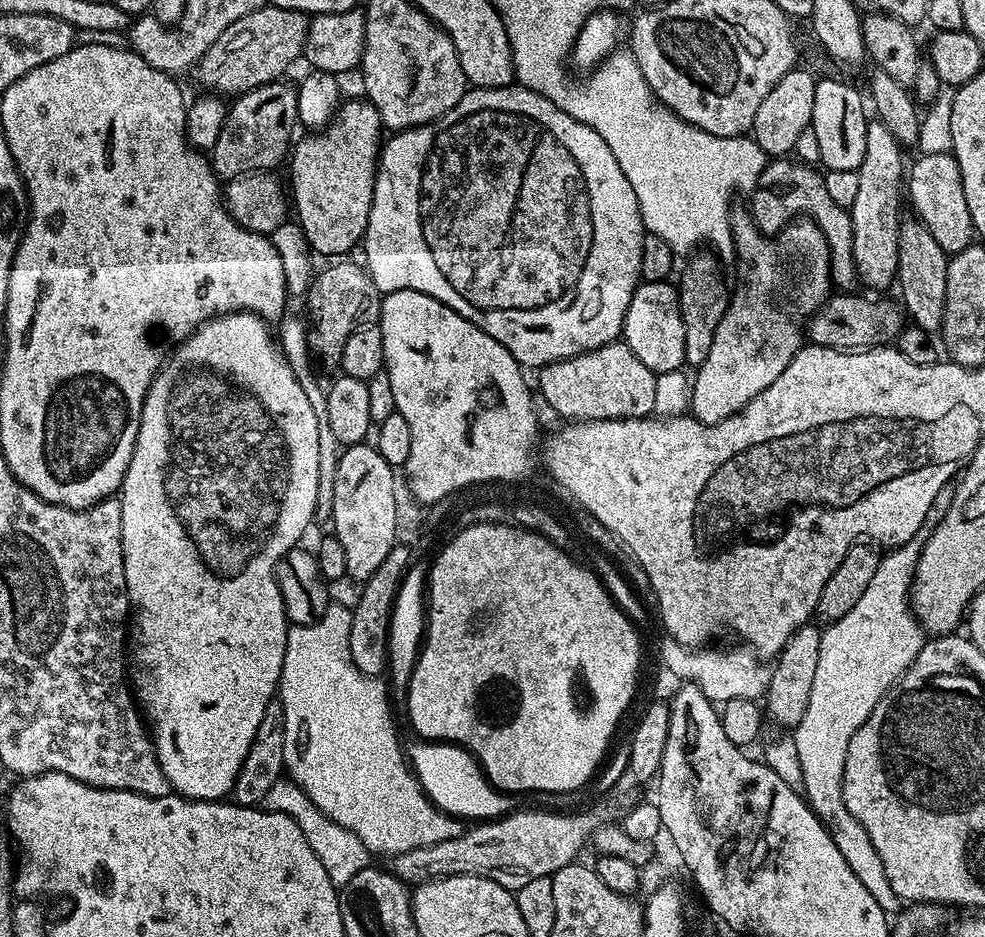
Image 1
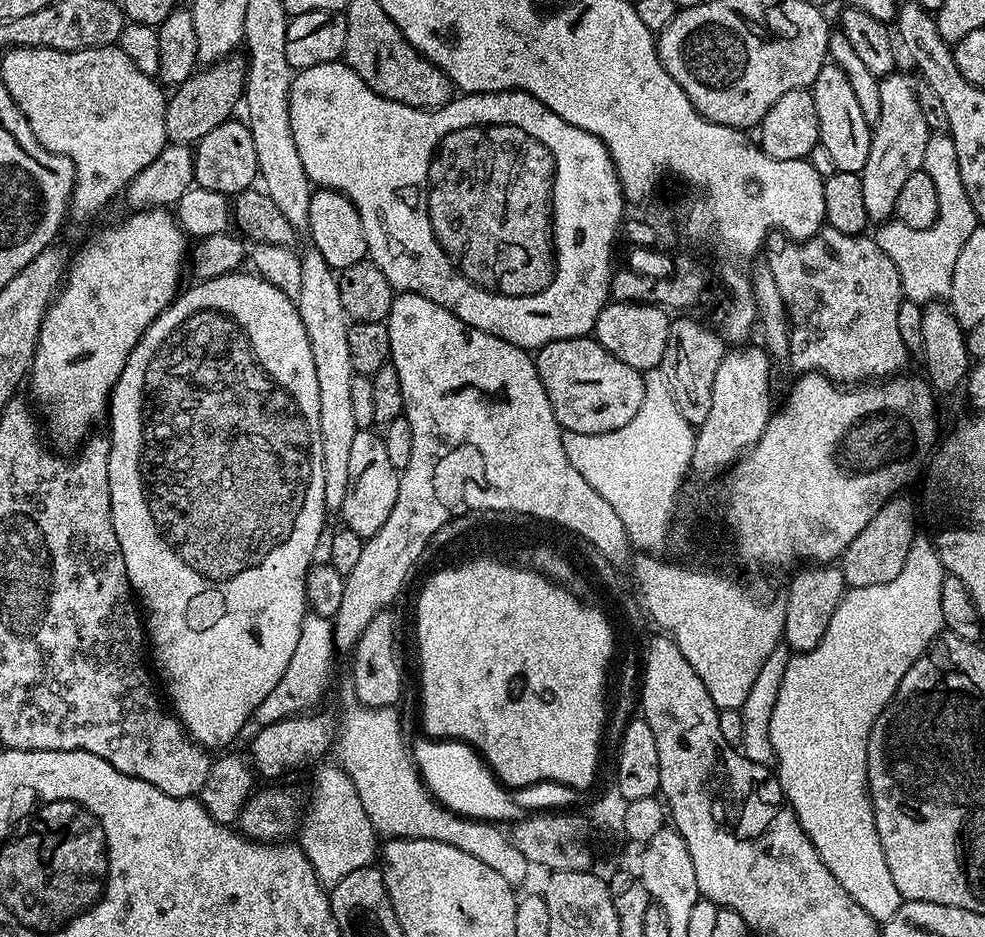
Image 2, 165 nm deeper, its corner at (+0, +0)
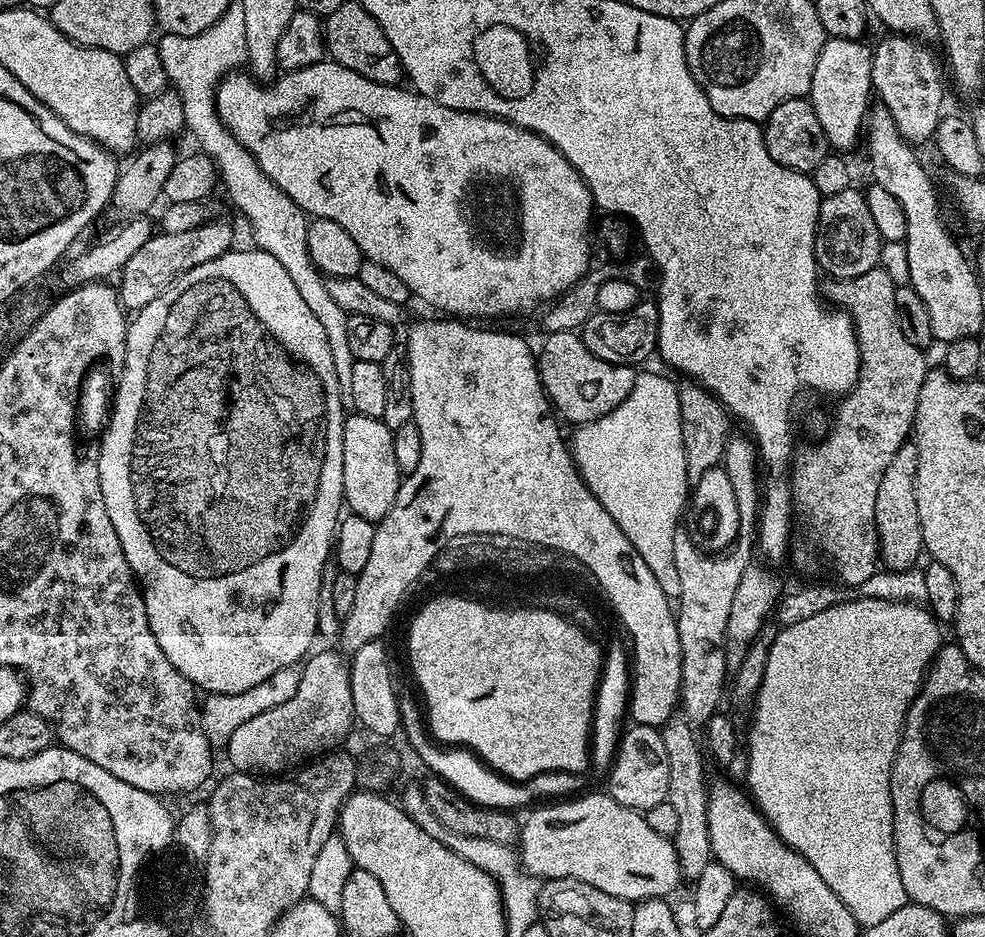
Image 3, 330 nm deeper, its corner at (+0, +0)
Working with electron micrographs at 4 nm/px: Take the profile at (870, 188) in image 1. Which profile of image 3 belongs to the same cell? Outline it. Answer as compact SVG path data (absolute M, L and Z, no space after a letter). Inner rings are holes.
M888 34L885 35L885 40L881 42L880 45L875 45L872 48L872 86L875 92L875 95L880 96L879 103L886 110L890 110L890 114L894 114L894 122L898 126L898 130L902 135L904 135L905 141L908 142L917 142L916 140L928 140L931 141L936 132L936 127L938 126L942 113L945 111L944 108L944 88L940 85L940 68L942 72L942 64L936 61L936 56L931 52L929 45L927 43L921 42L919 39L913 38L911 36L905 36L903 34Z

